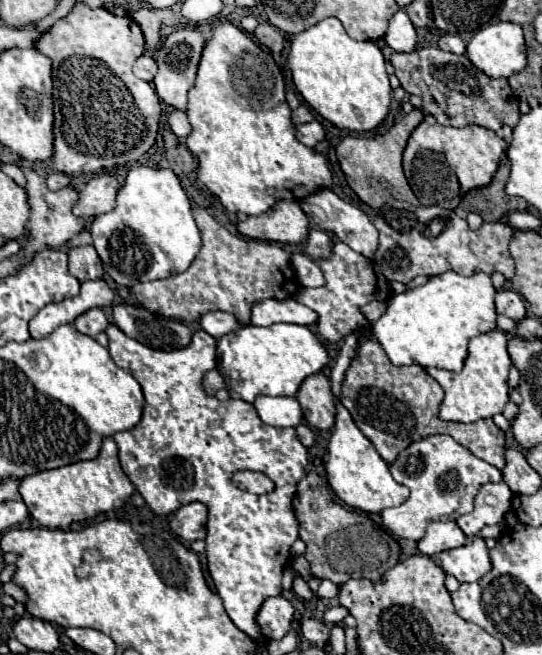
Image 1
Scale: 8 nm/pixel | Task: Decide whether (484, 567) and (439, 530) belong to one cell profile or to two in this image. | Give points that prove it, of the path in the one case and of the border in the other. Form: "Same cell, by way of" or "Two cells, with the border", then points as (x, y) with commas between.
Two cells, with the border (436, 559), (438, 553), (446, 551), (446, 549), (463, 547), (464, 545), (469, 544), (470, 537)

